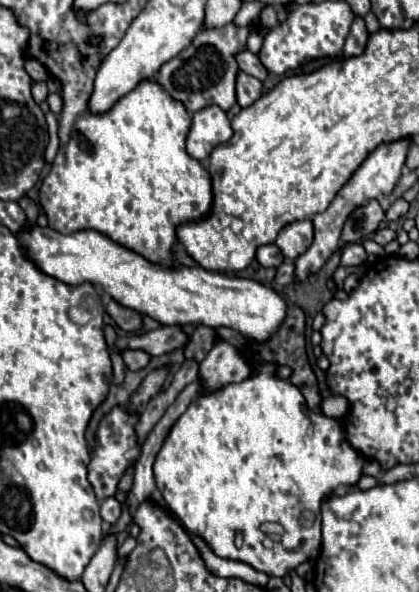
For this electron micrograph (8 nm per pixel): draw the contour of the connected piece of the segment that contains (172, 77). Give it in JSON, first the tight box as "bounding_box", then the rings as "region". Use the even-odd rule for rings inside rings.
{"bounding_box":[158,17,258,113],"region":[[[258,17],[244,27],[228,23],[220,29],[202,29],[194,37],[192,41],[194,45],[186,47],[178,57],[170,59],[160,67],[158,83],[174,99],[182,101],[190,113],[208,105],[218,105],[220,109],[228,111],[236,103],[236,89],[234,89],[238,75],[236,55],[246,49],[246,39],[254,29],[258,29]]]}

